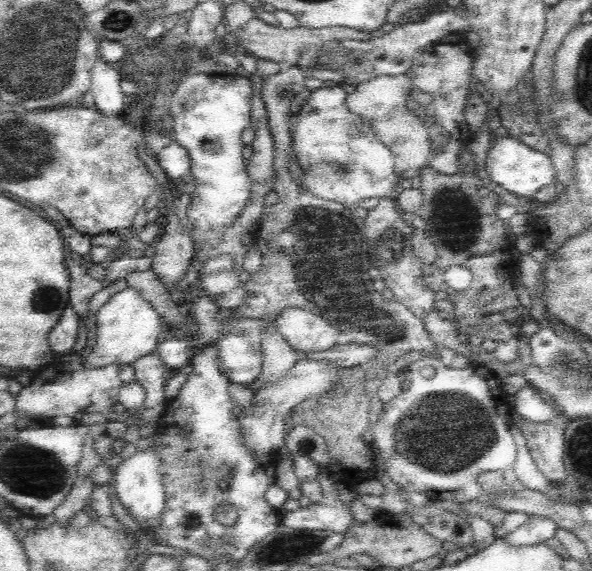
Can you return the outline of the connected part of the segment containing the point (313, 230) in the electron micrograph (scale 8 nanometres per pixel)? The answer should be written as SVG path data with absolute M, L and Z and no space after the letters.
M273 75L266 79L264 79L264 86L261 89L261 97L264 101L266 110L267 110L267 119L269 122L270 133L272 134L274 141L275 153L273 154L273 169L276 172L276 179L273 181L273 190L278 194L278 201L272 207L264 207L262 209L262 221L258 224L258 227L254 229L253 235L254 244L258 246L262 253L261 266L259 270L255 273L250 273L249 278L244 283L244 287L247 289L249 293L248 299L246 300L238 310L245 315L245 317L249 317L253 320L266 320L267 322L274 322L278 317L278 314L281 313L282 310L285 310L287 307L299 307L302 310L308 310L314 312L316 315L321 315L332 327L336 328L338 332L346 333L348 337L350 337L350 341L356 343L366 343L366 345L372 345L374 348L378 348L380 352L382 352L383 357L385 357L384 361L388 361L388 377L382 381L382 387L400 387L404 381L402 379L398 379L398 369L396 369L396 361L400 359L406 353L410 353L411 351L425 351L426 354L432 354L432 351L439 347L436 345L436 342L432 340L430 334L428 334L428 330L424 328L423 318L416 317L405 305L402 305L398 300L384 300L382 298L382 294L380 291L375 290L373 288L373 279L368 274L368 269L372 267L371 265L371 253L370 246L366 241L366 227L365 222L362 219L358 219L356 215L354 215L355 211L353 208L346 209L345 205L342 203L338 203L336 201L330 201L328 199L322 199L316 195L312 195L310 192L302 189L302 186L299 186L294 182L292 175L290 174L290 155L291 155L291 132L290 132L290 123L289 118L294 115L290 111L290 103L292 99L296 97L293 94L292 90L292 77L288 76L280 76Z

